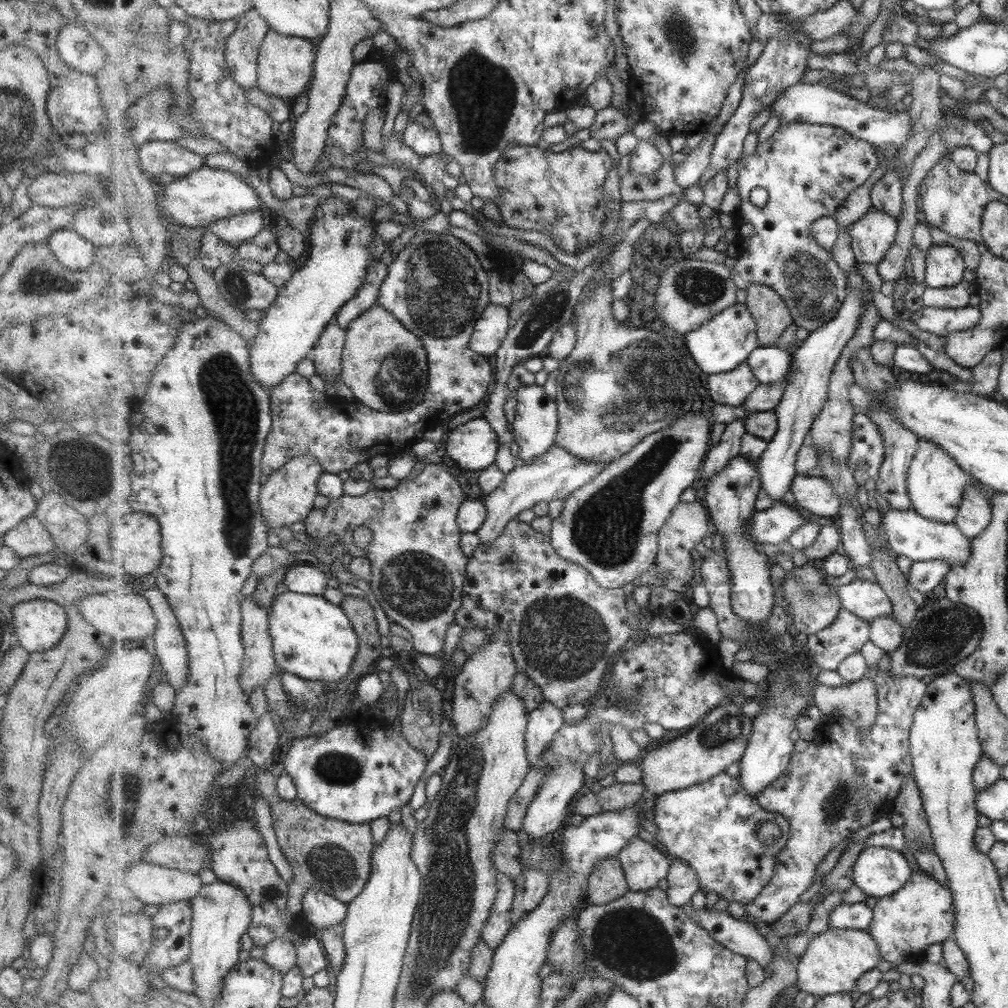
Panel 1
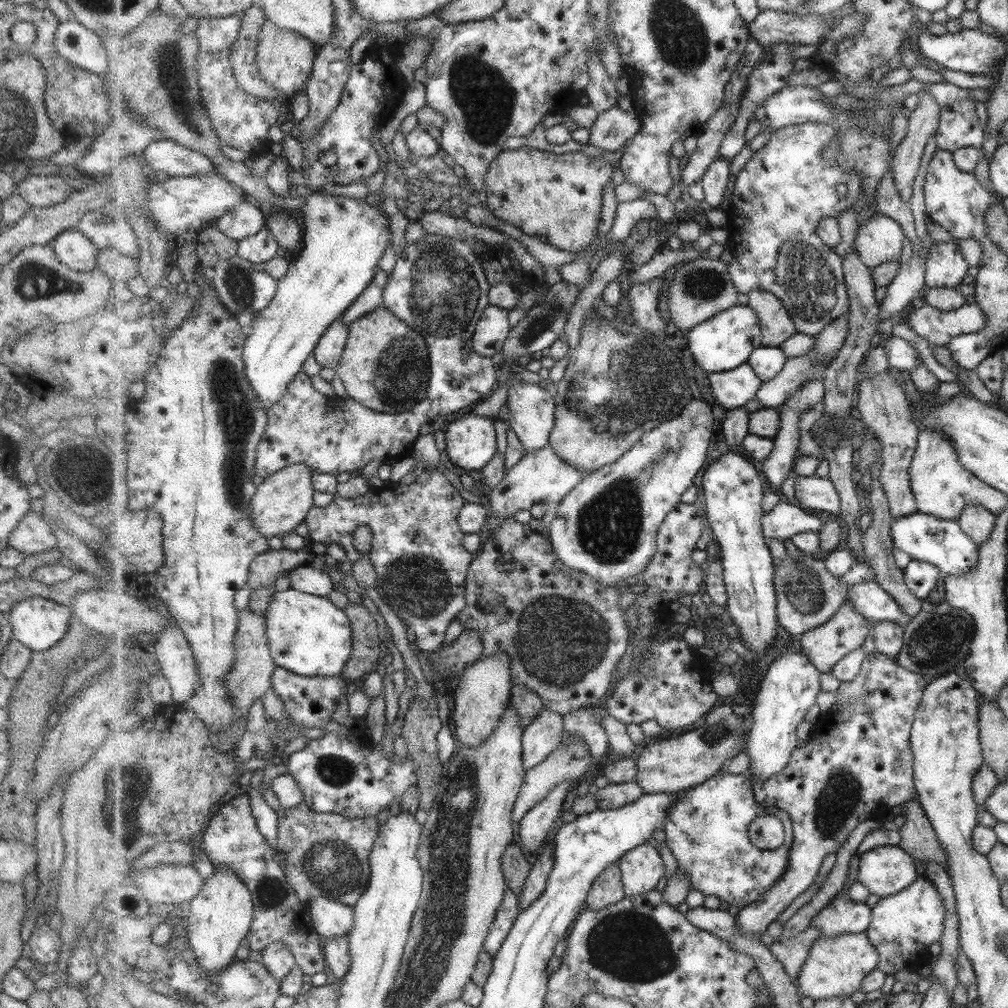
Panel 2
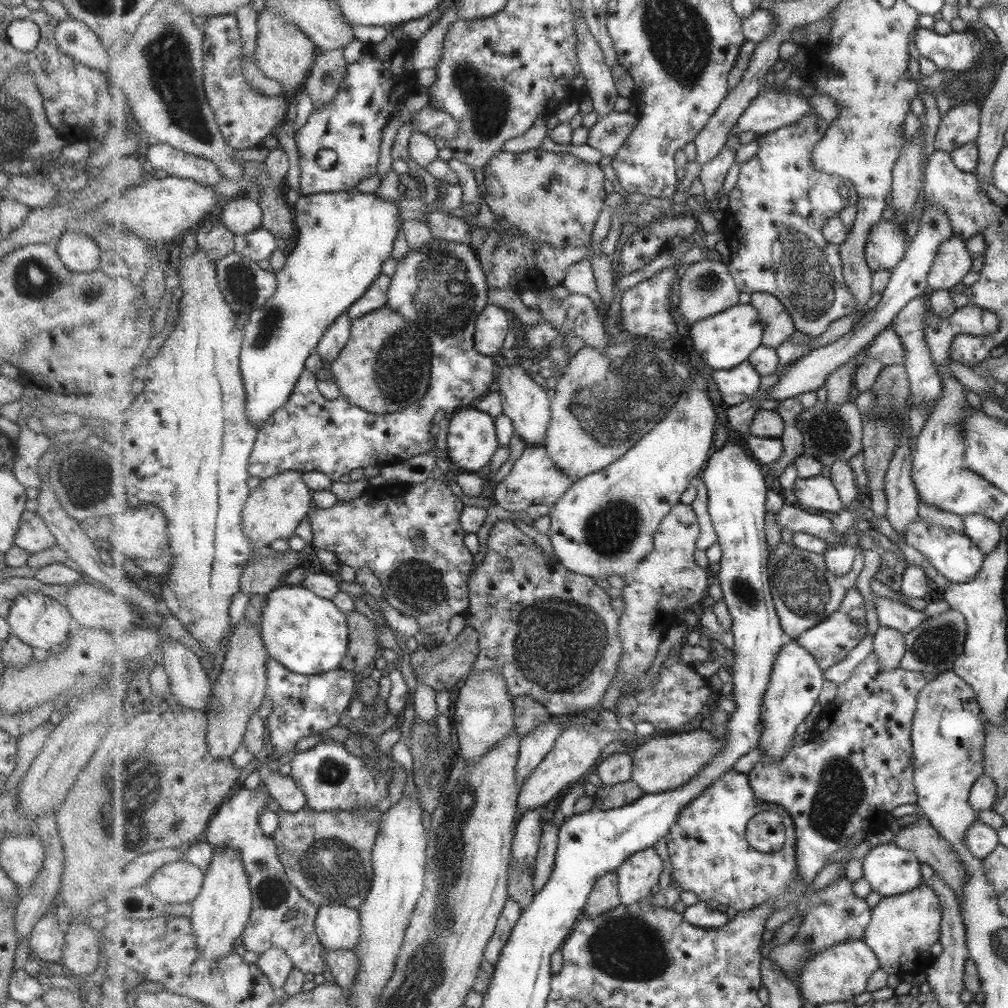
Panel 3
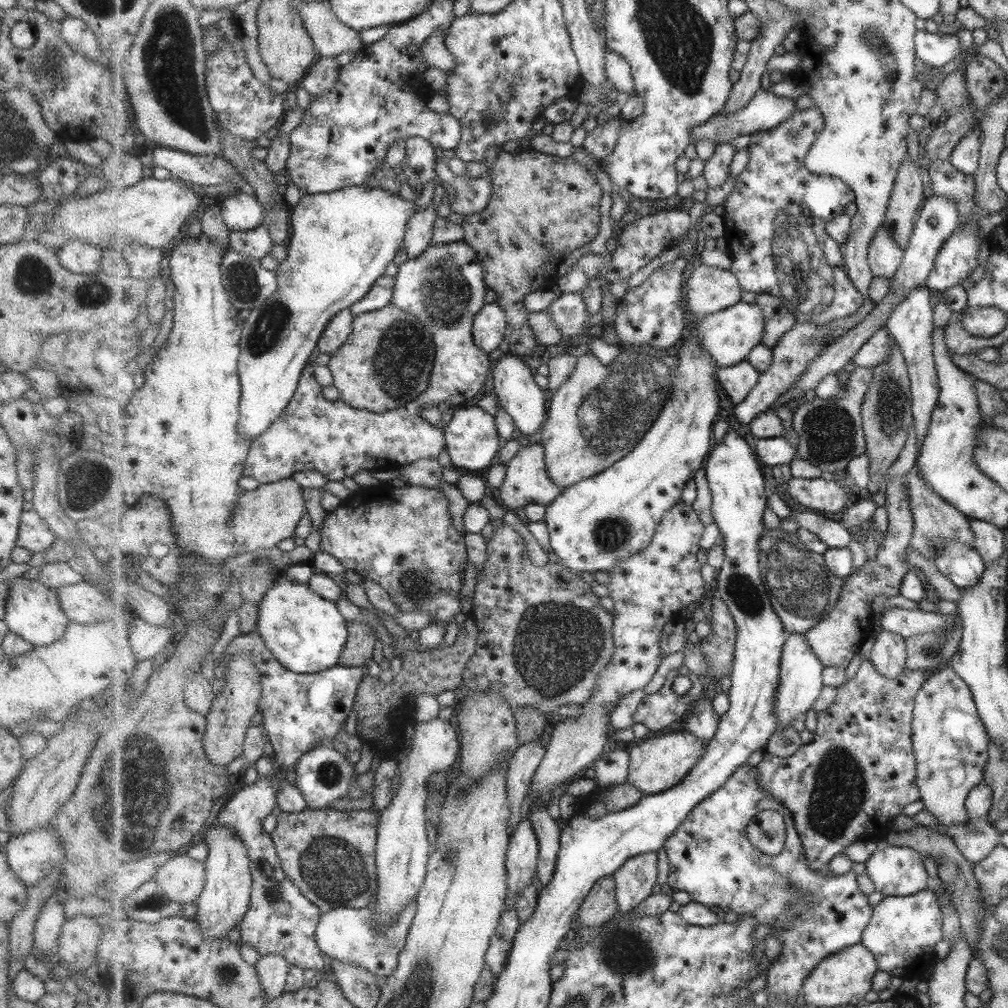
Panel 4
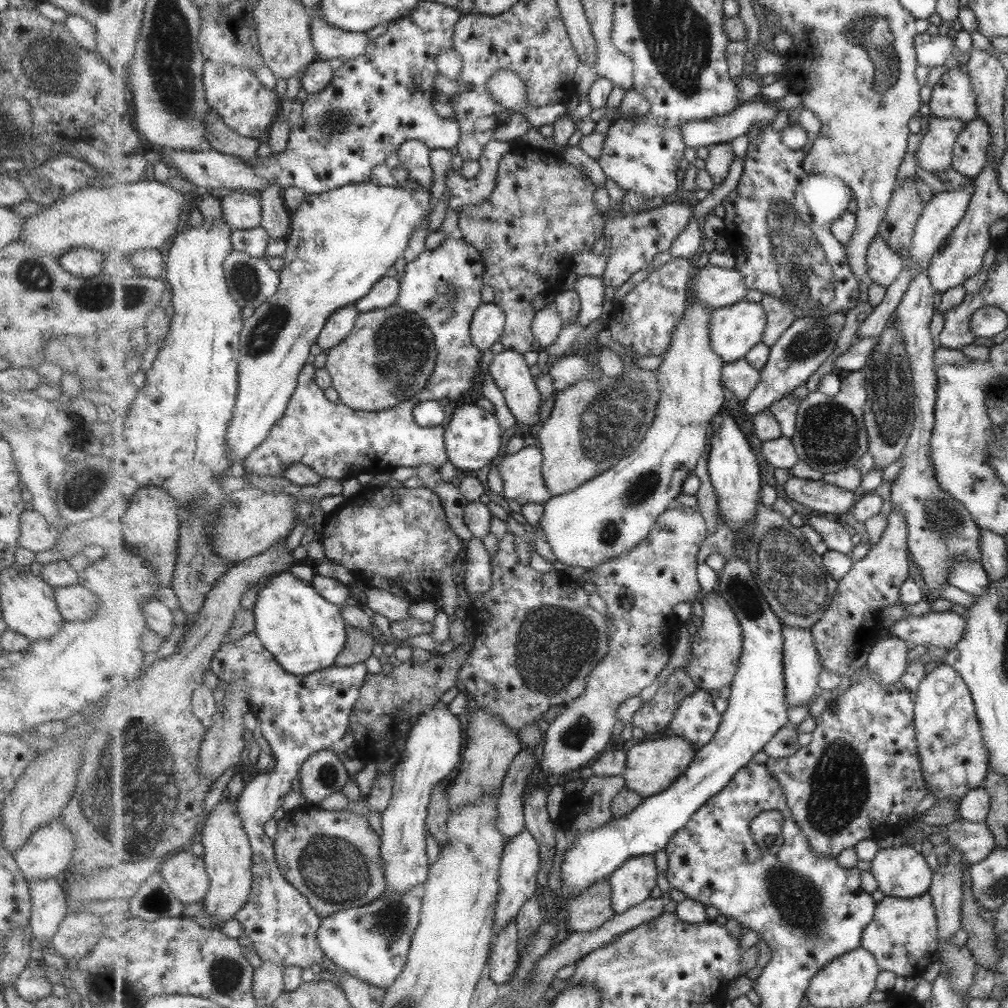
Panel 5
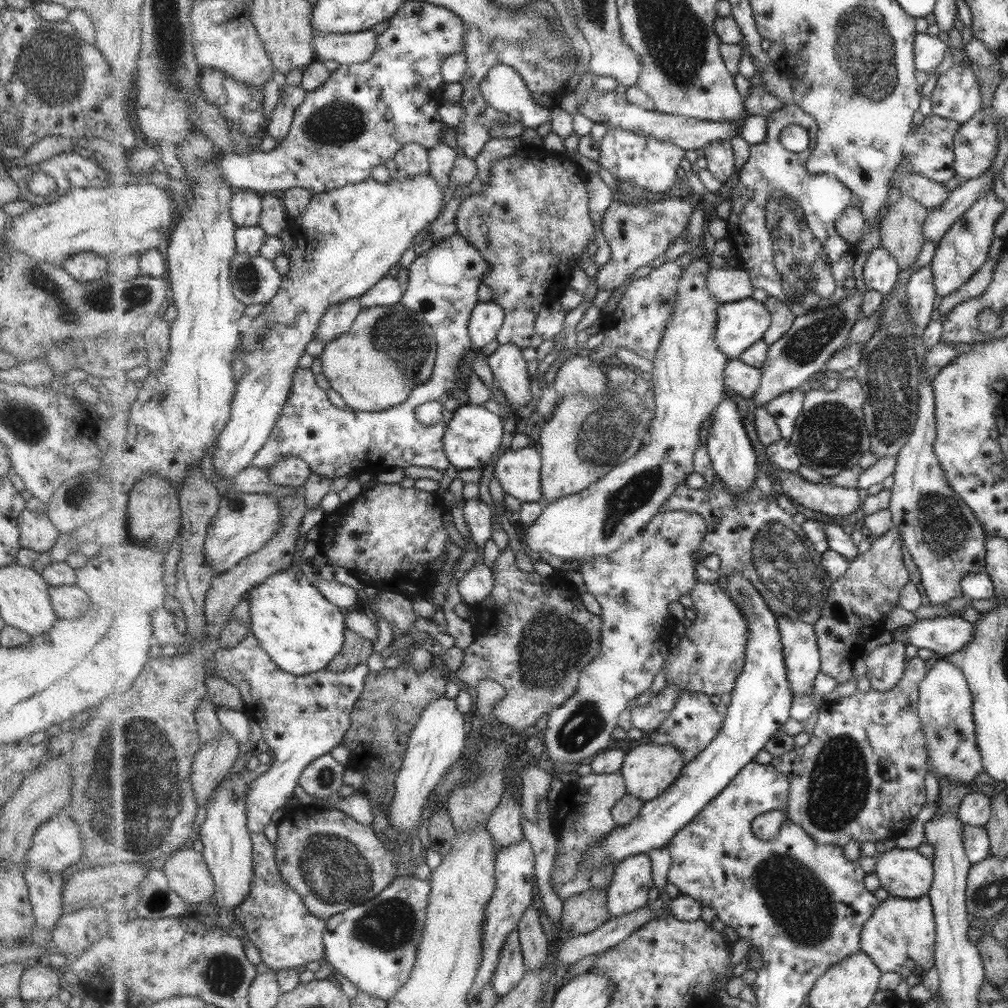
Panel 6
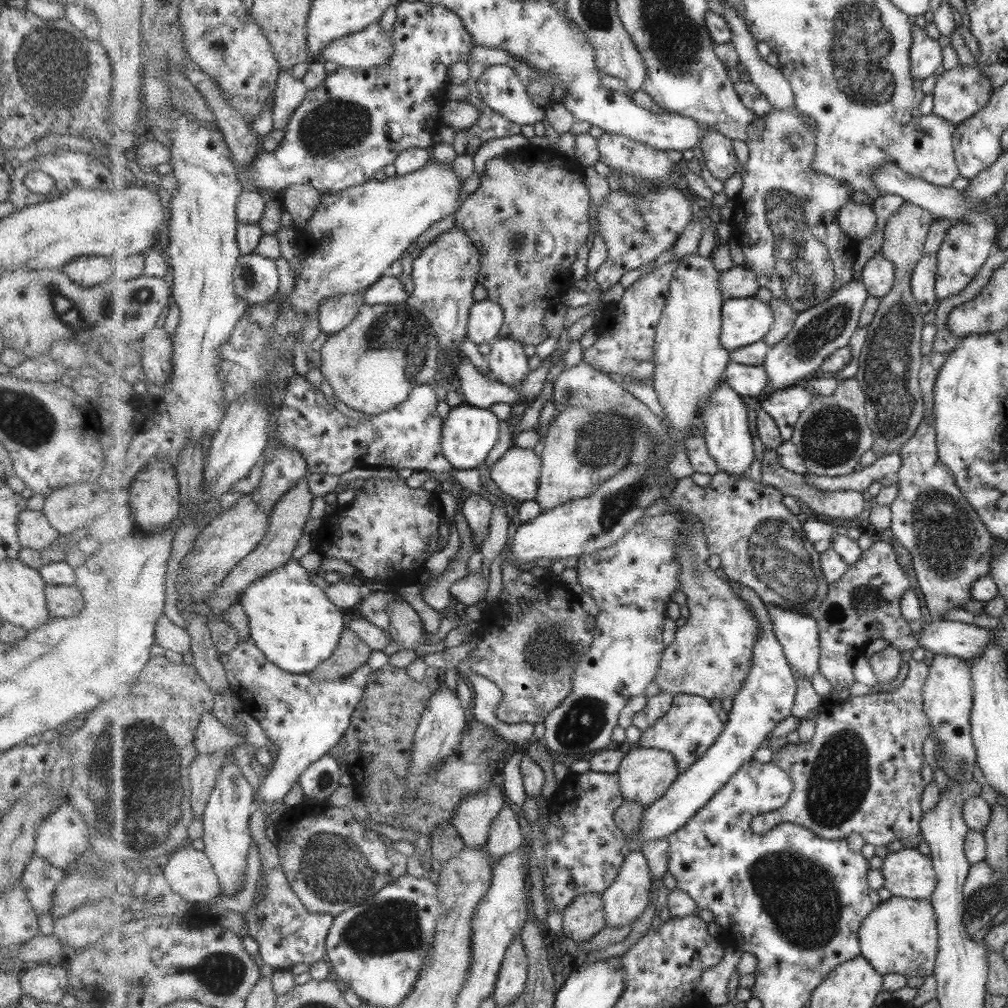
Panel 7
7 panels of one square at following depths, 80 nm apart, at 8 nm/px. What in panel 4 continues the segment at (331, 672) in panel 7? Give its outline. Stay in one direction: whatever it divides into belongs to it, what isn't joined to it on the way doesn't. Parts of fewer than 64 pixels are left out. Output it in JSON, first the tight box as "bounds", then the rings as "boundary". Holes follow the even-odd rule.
{"bounds":[338,621,379,667],"boundary":[[[351,621],[348,624],[348,641],[338,662],[341,666],[362,667],[373,660],[379,640],[367,623]]]}

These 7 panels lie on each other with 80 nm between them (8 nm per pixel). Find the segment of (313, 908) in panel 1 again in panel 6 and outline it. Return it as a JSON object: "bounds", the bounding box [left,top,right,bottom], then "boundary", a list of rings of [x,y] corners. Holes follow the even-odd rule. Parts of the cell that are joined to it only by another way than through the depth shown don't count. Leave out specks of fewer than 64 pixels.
{"bounds":[324,877,431,1001],"boundary":[[[397,877],[369,902],[332,916],[324,934],[327,961],[360,992],[391,1001],[416,969],[431,894],[430,879]]]}

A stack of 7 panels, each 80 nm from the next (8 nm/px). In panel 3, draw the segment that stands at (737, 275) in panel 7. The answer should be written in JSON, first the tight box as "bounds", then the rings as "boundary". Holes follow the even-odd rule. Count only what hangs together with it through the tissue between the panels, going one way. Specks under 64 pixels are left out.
{"bounds":[678,258,741,326],"boundary":[[[705,258],[703,261],[691,264],[685,270],[679,284],[678,312],[691,326],[704,318],[715,316],[739,304],[741,291],[738,289],[736,279],[732,277],[728,265],[721,262],[713,262]]]}

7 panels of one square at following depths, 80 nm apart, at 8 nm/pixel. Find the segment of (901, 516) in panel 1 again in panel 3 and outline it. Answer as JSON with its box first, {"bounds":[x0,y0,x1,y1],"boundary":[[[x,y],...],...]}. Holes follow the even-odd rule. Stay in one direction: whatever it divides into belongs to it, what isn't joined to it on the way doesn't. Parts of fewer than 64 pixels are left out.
{"bounds":[904,518,983,583],"boundary":[[[916,518],[904,536],[905,544],[915,548],[927,562],[949,583],[972,582],[979,573],[983,561],[981,552],[967,539],[967,535],[943,529],[942,526],[931,526],[928,522]]]}

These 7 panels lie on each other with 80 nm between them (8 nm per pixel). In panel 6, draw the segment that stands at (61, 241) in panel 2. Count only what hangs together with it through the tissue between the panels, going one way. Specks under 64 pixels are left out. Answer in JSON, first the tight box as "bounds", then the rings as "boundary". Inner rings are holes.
{"bounds":[60,252,108,282],"boundary":[[[83,252],[67,257],[60,267],[77,282],[89,282],[108,274],[106,259],[93,252]]]}

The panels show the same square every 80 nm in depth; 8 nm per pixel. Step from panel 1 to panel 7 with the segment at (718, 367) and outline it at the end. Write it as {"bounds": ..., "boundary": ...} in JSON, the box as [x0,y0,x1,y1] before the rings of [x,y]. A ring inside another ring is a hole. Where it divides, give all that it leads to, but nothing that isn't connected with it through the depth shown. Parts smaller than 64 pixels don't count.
{"bounds":[721,297,776,351],"boundary":[[[757,297],[726,299],[721,344],[729,351],[764,341],[776,321],[772,306]]]}

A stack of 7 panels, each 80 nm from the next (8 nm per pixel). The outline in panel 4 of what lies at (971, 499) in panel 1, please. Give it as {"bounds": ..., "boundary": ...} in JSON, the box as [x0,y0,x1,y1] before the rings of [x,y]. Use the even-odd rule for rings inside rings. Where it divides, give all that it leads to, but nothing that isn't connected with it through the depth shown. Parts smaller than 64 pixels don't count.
{"bounds":[968,519,1004,568],"boundary":[[[968,519],[969,530],[973,534],[973,549],[981,557],[987,568],[991,563],[997,563],[1001,559],[1004,550],[1004,534],[996,526],[982,520]]]}

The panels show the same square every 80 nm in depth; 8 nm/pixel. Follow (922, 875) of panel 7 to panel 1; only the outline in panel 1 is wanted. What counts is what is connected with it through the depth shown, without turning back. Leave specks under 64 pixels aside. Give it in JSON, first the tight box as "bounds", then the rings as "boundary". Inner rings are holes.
{"bounds":[854,848,914,899],"boundary":[[[866,848],[854,868],[855,885],[878,899],[899,892],[914,875],[902,851],[892,848]]]}

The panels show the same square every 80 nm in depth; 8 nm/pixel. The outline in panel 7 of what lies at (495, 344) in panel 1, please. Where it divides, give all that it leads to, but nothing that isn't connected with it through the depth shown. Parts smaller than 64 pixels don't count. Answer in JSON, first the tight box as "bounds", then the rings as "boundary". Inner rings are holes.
{"bounds":[467,298,505,346],"boundary":[[[488,298],[476,301],[470,312],[467,338],[477,345],[492,346],[504,328],[505,315],[504,307]]]}

